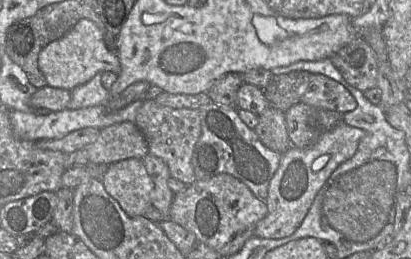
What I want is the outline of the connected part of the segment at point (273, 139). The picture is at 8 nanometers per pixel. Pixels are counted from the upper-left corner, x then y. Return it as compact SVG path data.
M267 108L258 118L254 131L263 145L280 154L286 152L291 143L287 133L285 112Z

